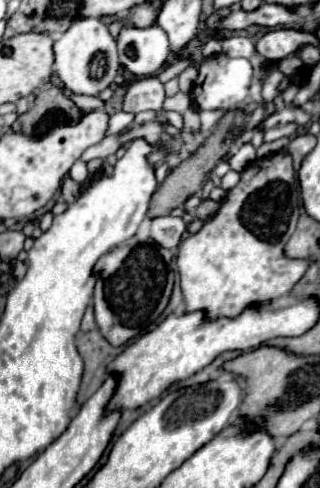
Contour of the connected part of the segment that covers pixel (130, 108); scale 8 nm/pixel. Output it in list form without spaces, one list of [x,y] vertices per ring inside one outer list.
[[[156,76],[140,78],[128,86],[124,96],[124,112],[142,112],[142,110],[160,110],[164,102],[164,84]]]

